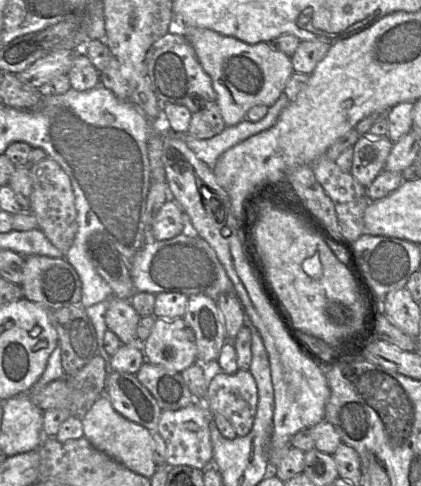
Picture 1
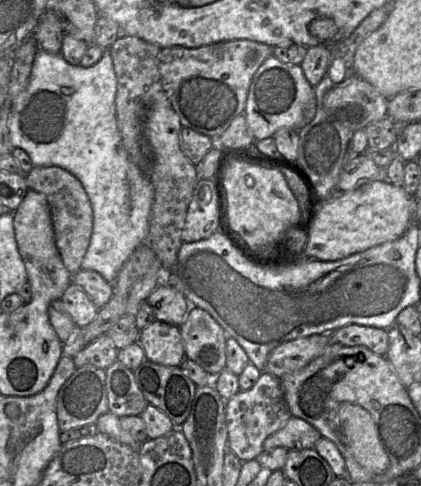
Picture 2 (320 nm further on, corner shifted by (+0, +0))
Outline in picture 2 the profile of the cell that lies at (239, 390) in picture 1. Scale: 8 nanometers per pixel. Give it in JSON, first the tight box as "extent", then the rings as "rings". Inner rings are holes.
{"extent":[225,372,292,461],"rings":[[[262,372],[257,382],[246,391],[239,391],[226,401],[225,419],[228,449],[243,461],[255,459],[263,450],[265,439],[280,429],[292,416],[284,398],[281,380]]]}

